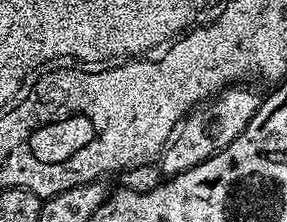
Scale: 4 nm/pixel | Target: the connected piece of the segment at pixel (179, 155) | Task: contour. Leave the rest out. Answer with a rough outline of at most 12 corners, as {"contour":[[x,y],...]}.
{"contour":[[229,86],[180,121],[158,157],[165,177],[221,152],[260,108]]}

